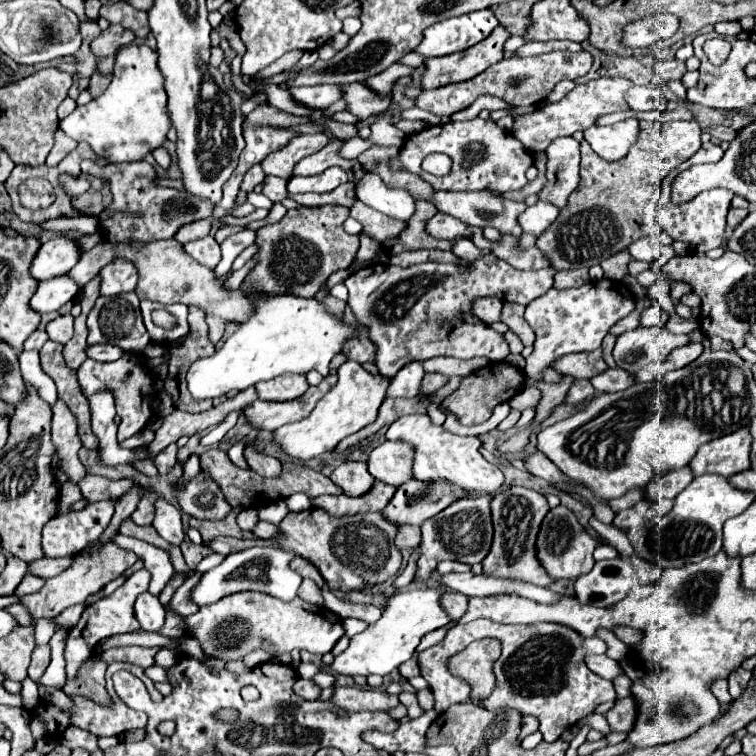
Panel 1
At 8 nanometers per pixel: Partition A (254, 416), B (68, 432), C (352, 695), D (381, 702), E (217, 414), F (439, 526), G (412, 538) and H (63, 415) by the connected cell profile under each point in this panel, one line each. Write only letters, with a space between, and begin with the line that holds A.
A
B H
C D
E
F
G

